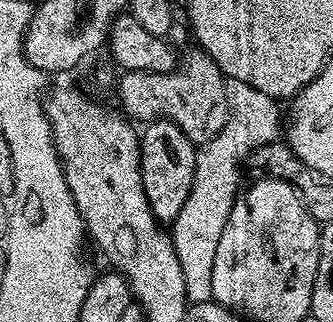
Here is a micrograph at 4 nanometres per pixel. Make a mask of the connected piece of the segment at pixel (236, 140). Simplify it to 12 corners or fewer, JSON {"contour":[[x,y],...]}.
{"contour":[[227,78],[170,225],[188,300],[212,300],[240,169],[282,133],[277,98]]}

